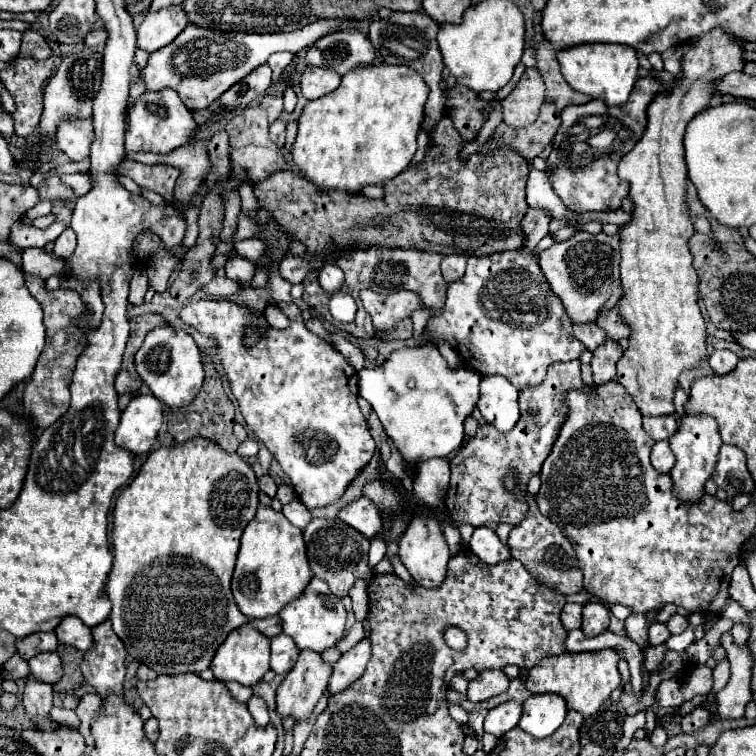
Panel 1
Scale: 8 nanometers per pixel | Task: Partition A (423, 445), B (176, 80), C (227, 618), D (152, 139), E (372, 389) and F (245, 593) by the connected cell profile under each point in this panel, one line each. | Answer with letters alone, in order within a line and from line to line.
A E
B
C
D
F

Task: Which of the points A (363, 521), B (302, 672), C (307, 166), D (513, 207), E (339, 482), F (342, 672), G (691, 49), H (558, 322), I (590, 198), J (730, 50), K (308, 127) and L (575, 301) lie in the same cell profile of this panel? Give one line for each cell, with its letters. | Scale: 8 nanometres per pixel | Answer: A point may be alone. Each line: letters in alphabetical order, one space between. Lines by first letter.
A
B
C K
D
E
F
G J
H
I
L

